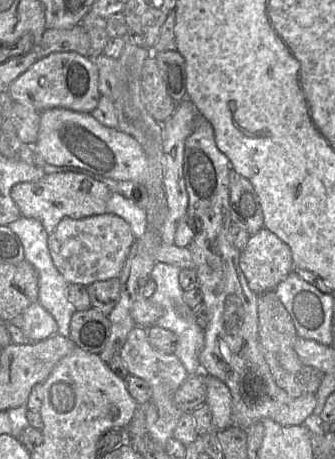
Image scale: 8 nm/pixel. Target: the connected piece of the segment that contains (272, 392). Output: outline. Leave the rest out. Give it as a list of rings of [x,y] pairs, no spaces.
[[[198,115],[194,129],[185,141],[183,175],[188,193],[187,217],[194,227],[194,237],[188,249],[195,263],[203,303],[209,311],[209,324],[204,331],[204,347],[199,354],[200,372],[216,377],[229,388],[232,397],[232,425],[247,429],[264,418],[272,419],[283,426],[306,424],[311,420],[317,404],[316,393],[295,398],[275,383],[259,341],[258,295],[249,288],[240,268],[241,251],[229,241],[229,229],[233,224],[229,205],[231,168],[229,158],[217,147],[212,125],[207,118]]]

